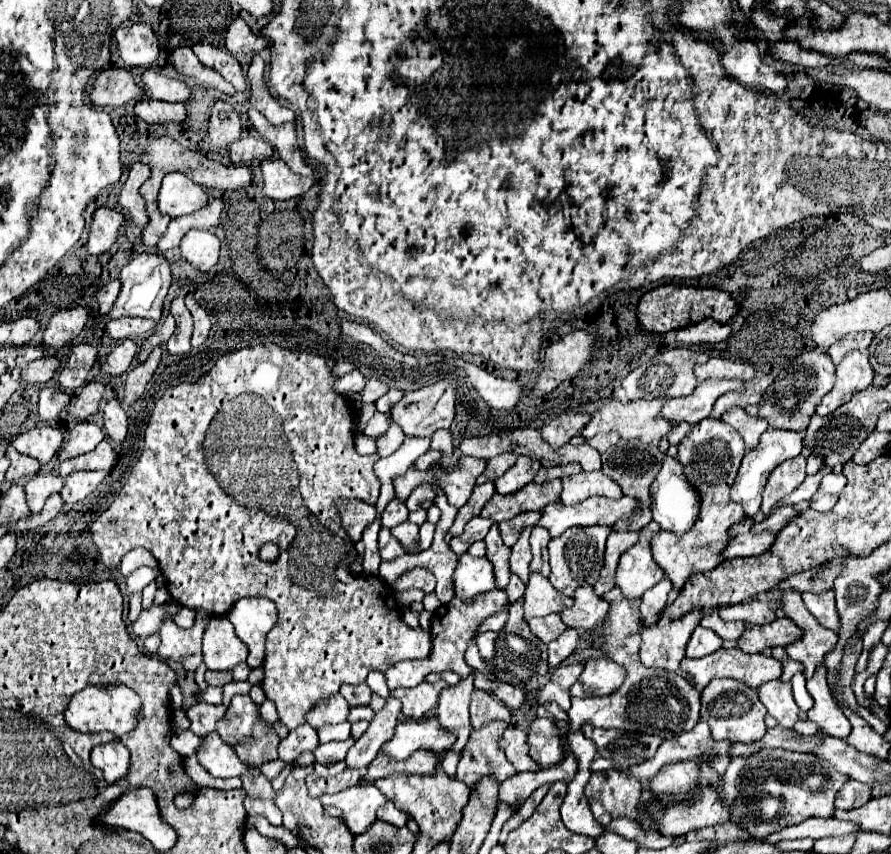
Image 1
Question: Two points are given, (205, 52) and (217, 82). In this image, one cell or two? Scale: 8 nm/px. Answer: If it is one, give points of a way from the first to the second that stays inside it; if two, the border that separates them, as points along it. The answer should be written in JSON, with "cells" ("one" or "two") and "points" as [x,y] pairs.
{"cells":"two","points":[[193,46],[193,52],[201,61],[201,64],[219,72],[227,82],[230,82],[237,89],[237,93]]}

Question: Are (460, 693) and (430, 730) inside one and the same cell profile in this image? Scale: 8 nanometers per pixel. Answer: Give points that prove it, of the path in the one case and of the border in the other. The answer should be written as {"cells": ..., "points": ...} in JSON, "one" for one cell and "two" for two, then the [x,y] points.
{"cells":"two","points":[[435,712],[438,716],[438,723],[446,731],[454,734],[455,741],[451,749]]}

